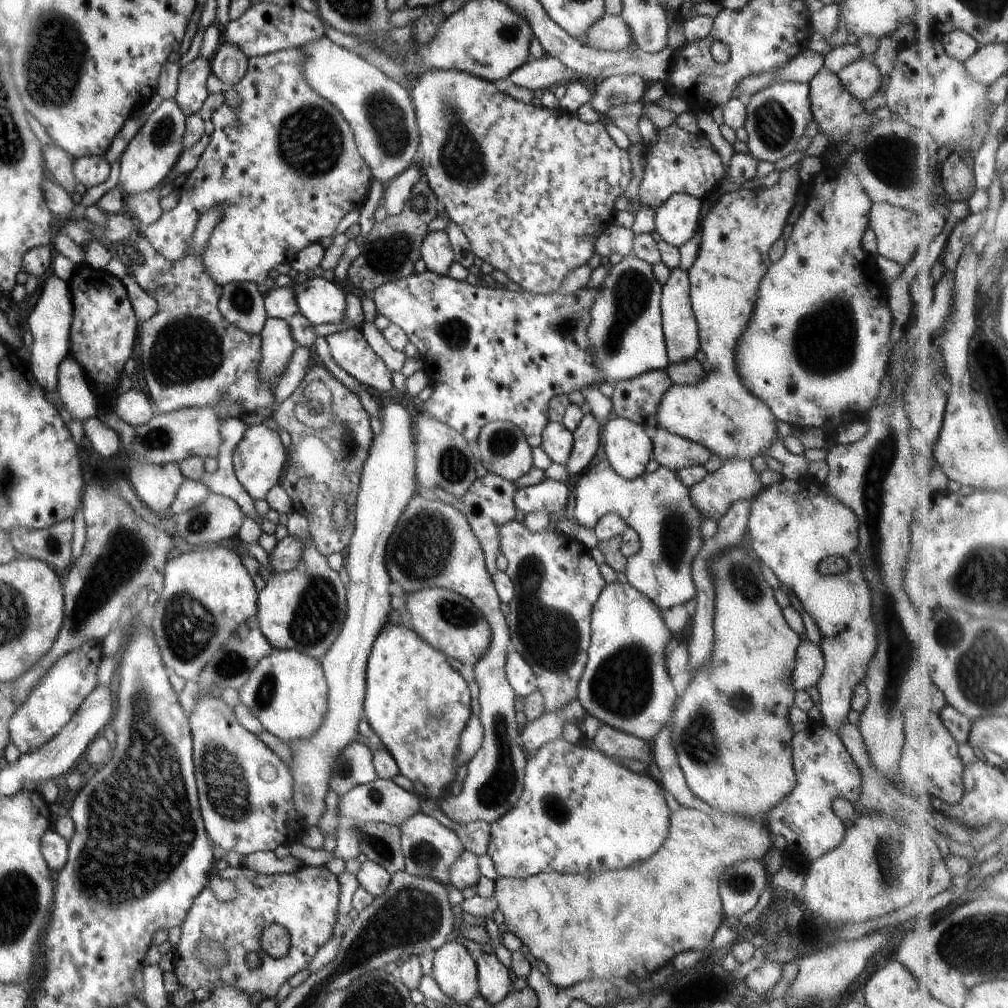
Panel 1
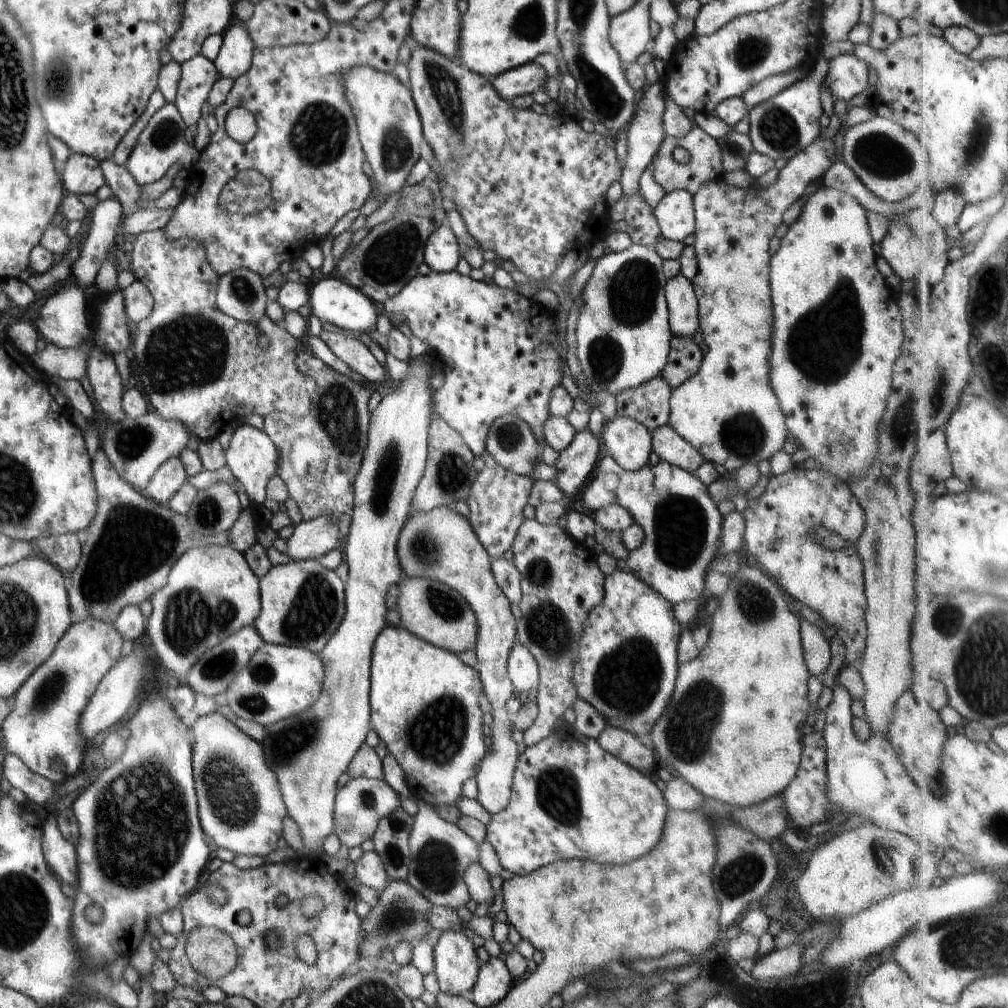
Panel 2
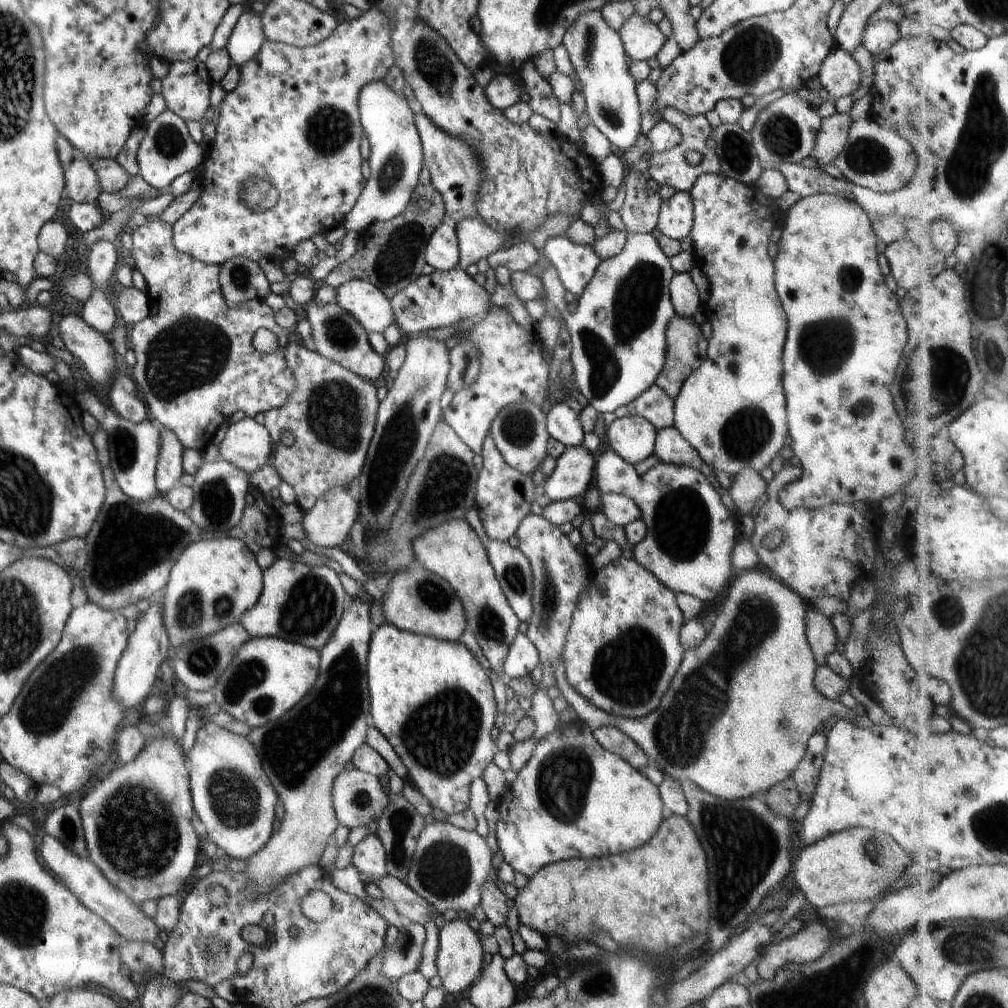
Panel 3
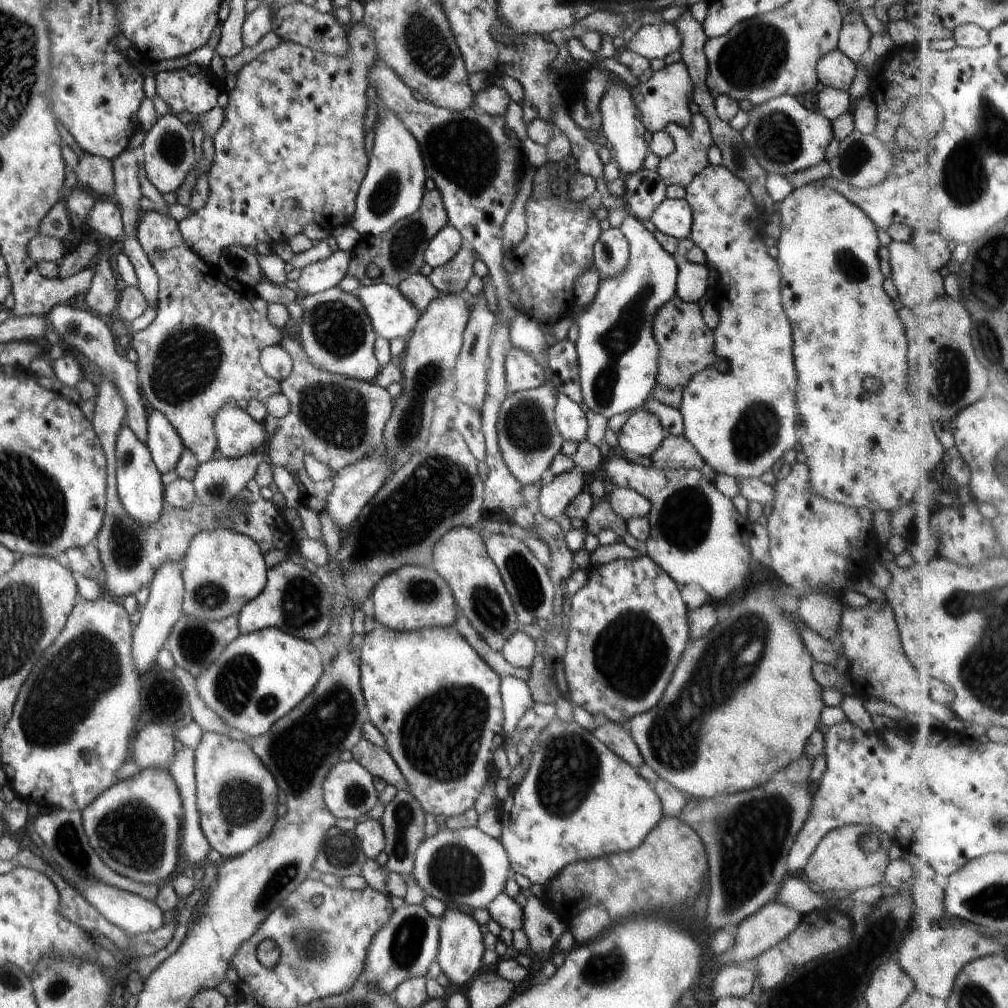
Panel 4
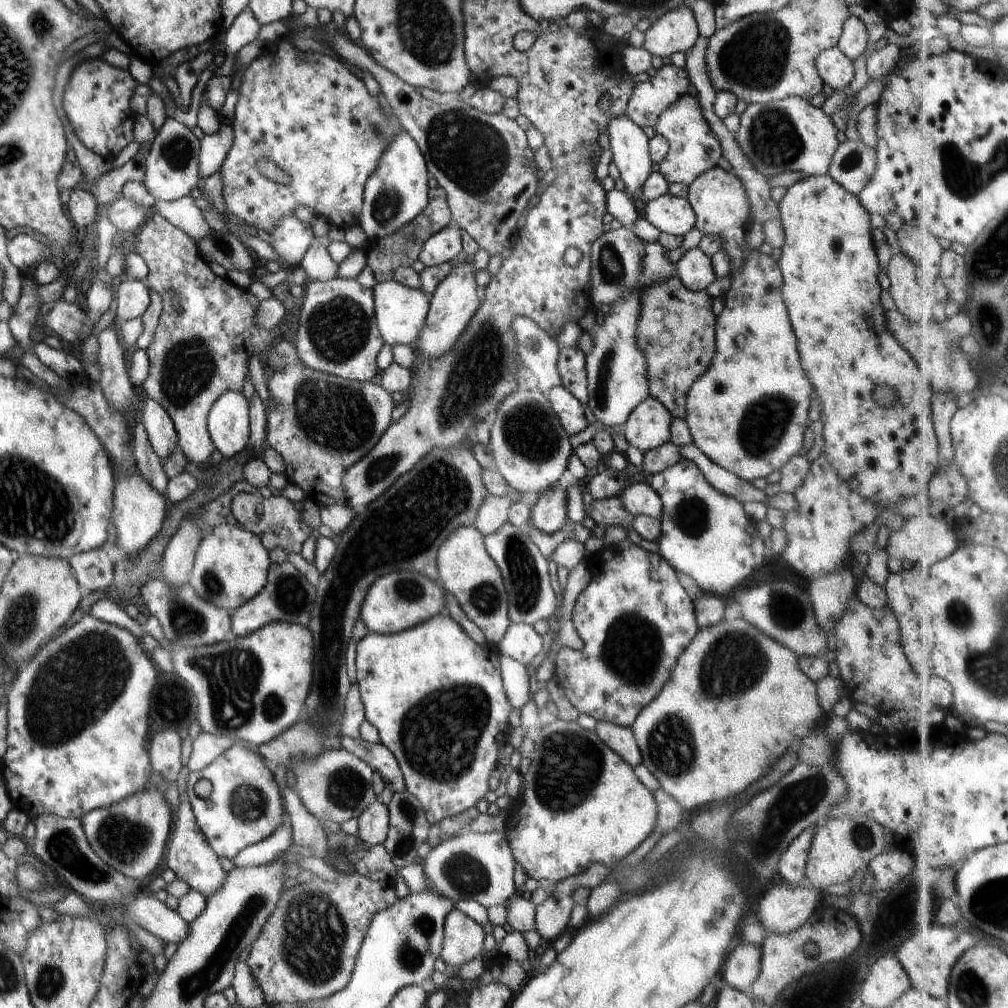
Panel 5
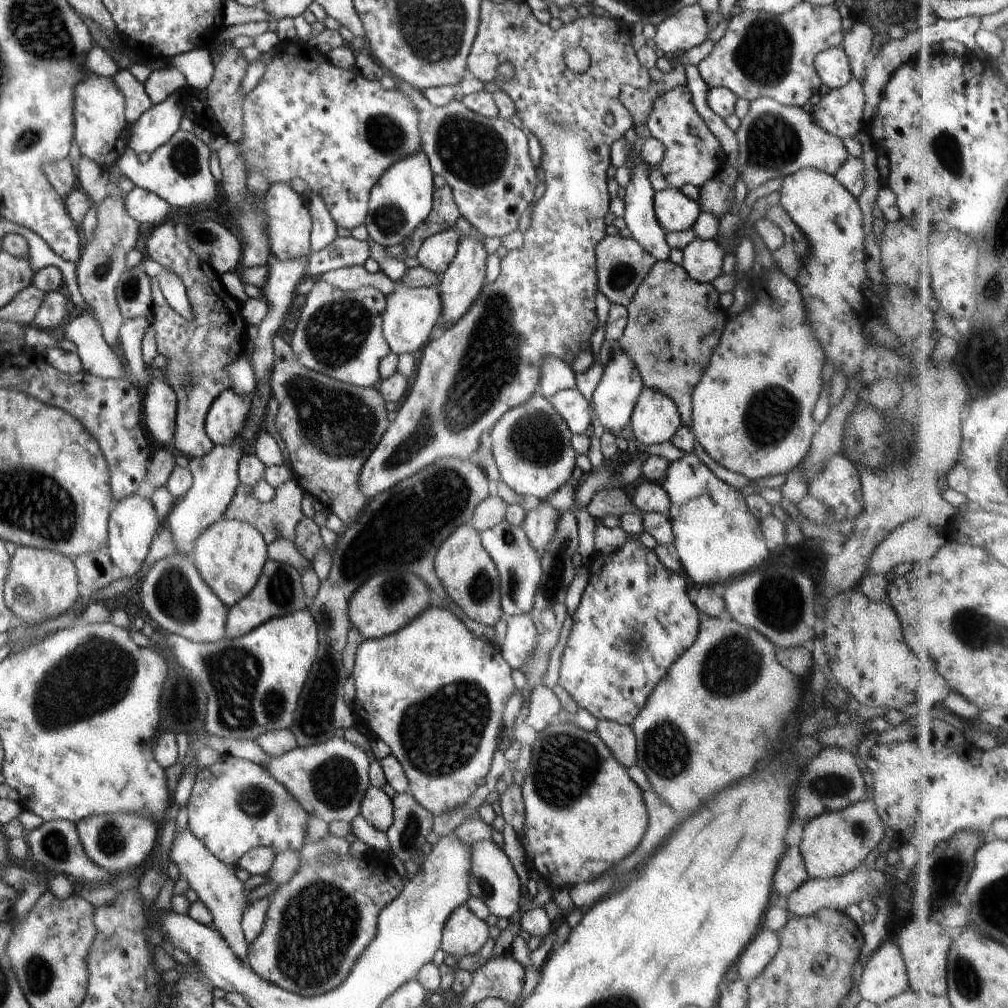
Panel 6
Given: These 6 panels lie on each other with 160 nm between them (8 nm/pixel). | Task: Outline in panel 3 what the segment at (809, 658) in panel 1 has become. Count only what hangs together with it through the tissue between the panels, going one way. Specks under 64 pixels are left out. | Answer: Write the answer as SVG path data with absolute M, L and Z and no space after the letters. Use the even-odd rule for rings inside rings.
M809 605L805 617L805 634L814 660L819 666L823 666L826 656L836 651L837 636L830 619Z

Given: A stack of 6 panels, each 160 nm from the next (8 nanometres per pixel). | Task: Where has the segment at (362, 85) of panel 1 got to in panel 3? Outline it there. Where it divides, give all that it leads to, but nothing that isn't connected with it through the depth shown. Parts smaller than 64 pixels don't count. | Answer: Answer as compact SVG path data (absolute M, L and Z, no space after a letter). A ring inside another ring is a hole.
M382 81L370 82L360 90L358 98L360 123L370 141L370 176L353 210L346 216L346 231L363 232L372 224L388 222L404 214L412 204L412 194L419 184L424 154L421 139L414 122L414 114L407 100L400 98Z

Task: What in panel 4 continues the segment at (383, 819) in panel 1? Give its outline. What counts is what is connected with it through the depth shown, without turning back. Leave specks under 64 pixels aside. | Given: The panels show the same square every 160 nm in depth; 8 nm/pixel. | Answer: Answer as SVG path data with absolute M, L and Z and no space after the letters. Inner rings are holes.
M354 759L350 762L336 763L327 774L323 782L323 799L328 810L337 819L356 820L358 816L368 814L379 800L379 793L372 783L374 777Z

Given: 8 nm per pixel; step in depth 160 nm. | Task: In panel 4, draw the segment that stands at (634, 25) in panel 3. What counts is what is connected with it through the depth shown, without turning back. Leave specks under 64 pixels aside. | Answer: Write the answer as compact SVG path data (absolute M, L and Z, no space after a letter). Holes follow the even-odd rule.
M661 22L642 25L630 40L625 43L628 50L639 54L649 61L663 59L679 50L682 39L679 31L671 23Z

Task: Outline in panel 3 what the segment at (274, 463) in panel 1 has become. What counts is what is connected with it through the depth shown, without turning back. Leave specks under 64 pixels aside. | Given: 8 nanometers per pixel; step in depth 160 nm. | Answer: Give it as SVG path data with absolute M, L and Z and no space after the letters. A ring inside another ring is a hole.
M241 415L234 424L229 424L219 452L221 459L252 475L268 463L273 452L272 438L254 417Z

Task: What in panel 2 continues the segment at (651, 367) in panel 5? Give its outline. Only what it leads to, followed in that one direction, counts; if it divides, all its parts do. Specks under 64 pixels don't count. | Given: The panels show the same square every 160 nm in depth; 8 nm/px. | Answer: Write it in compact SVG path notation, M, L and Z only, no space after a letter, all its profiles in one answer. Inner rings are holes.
M672 336L670 353L661 375L672 390L680 387L688 378L696 375L702 365L702 352L693 338Z

